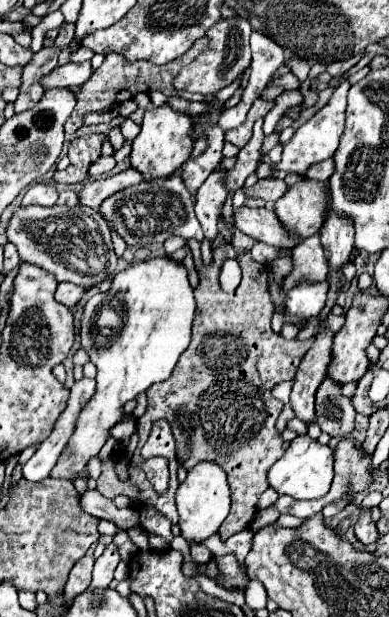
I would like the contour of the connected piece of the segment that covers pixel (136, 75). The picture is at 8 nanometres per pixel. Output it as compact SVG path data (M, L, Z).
M201 37L185 55L177 57L177 61L171 61L167 65L153 65L149 61L135 61L135 63L125 63L123 57L119 57L117 53L111 53L105 57L103 65L93 73L93 77L89 77L89 81L85 81L85 85L81 85L81 89L75 91L75 97L77 97L77 105L73 109L73 113L69 115L69 119L65 121L65 133L75 133L81 125L83 125L83 117L87 113L93 113L93 111L101 111L105 107L111 107L111 105L119 105L123 101L129 101L133 99L137 93L151 93L151 91L161 91L165 93L167 97L175 95L175 87L173 87L173 77L181 71L183 65L191 63L197 53L207 45L205 37Z

